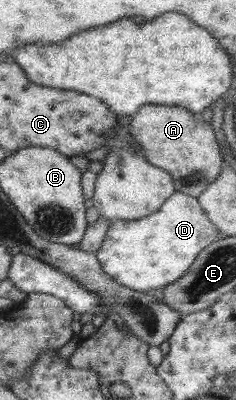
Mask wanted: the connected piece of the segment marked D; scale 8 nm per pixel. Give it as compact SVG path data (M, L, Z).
M175 191L158 211L147 217L112 222L95 254L110 279L134 291L152 293L182 278L194 260L204 253L204 248L219 235L220 231L208 220L199 199Z

